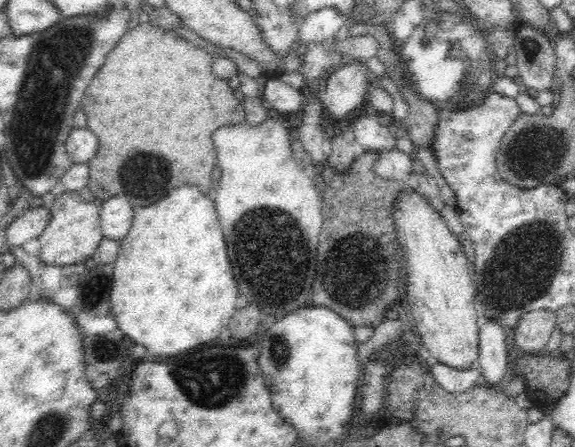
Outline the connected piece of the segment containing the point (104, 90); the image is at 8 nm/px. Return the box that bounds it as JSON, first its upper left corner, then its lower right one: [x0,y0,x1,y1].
[78,20,246,209]

